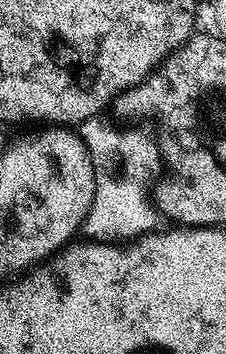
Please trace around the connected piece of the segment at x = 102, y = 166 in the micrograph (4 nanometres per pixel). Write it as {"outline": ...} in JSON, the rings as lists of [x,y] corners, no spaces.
{"outline":[[[103,118],[87,120],[78,125],[77,131],[95,167],[95,197],[89,214],[83,220],[82,235],[87,235],[84,237],[91,242],[130,242],[156,231],[160,227],[161,213],[155,206],[153,189],[160,179],[159,171],[165,168],[160,141],[139,128],[118,128],[115,124],[106,124]]]}

